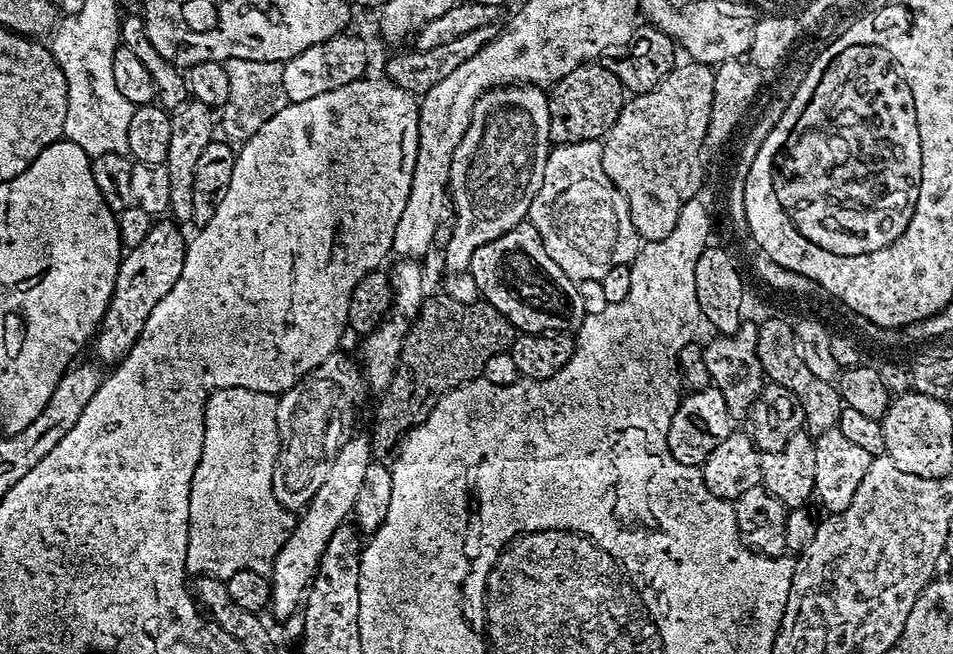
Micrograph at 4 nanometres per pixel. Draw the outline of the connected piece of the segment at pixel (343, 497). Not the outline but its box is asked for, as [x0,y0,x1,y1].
[270,435,373,620]

